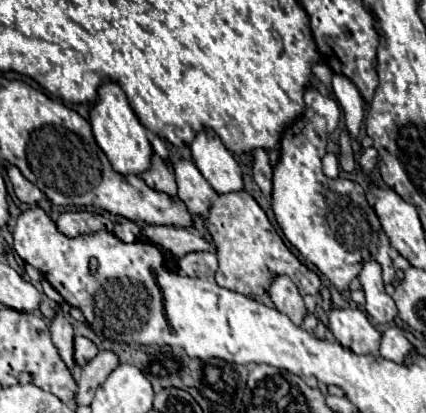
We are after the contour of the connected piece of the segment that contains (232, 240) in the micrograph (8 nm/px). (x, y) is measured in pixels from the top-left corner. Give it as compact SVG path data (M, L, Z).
M247 191L219 195L213 201L209 209L209 231L215 241L217 257L219 257L219 269L215 273L215 281L219 287L257 299L269 291L271 281L277 275L287 275L297 285L301 295L319 295L321 281L317 273L307 269L289 251L289 247L283 243L283 239L269 223L263 209Z

